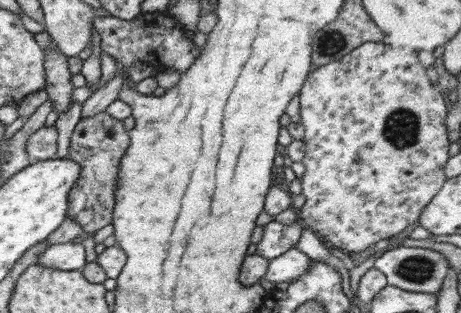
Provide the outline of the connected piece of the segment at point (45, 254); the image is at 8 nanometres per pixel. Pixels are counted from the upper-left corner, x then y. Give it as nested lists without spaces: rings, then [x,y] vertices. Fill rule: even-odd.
[[[81,243],[53,244],[46,247],[34,262],[56,270],[71,271],[85,265],[84,247]]]

